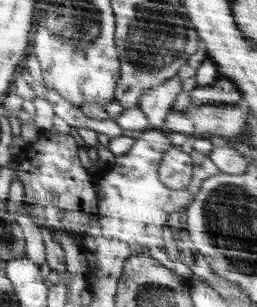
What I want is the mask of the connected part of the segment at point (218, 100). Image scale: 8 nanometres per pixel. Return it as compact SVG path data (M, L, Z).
M219 77L209 86L195 86L189 91L189 102L193 106L202 104L241 104L241 93L237 87L224 77Z

